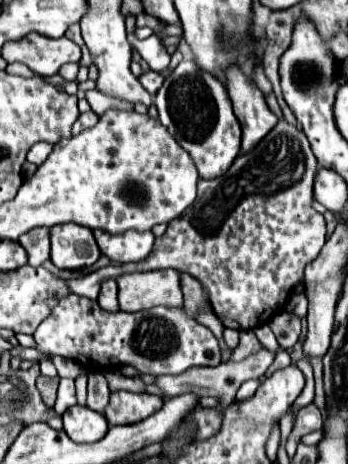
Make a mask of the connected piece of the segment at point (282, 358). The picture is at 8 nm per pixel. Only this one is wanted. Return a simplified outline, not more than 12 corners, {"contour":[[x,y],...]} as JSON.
{"contour":[[278,350],[266,376],[292,364],[286,350]]}

